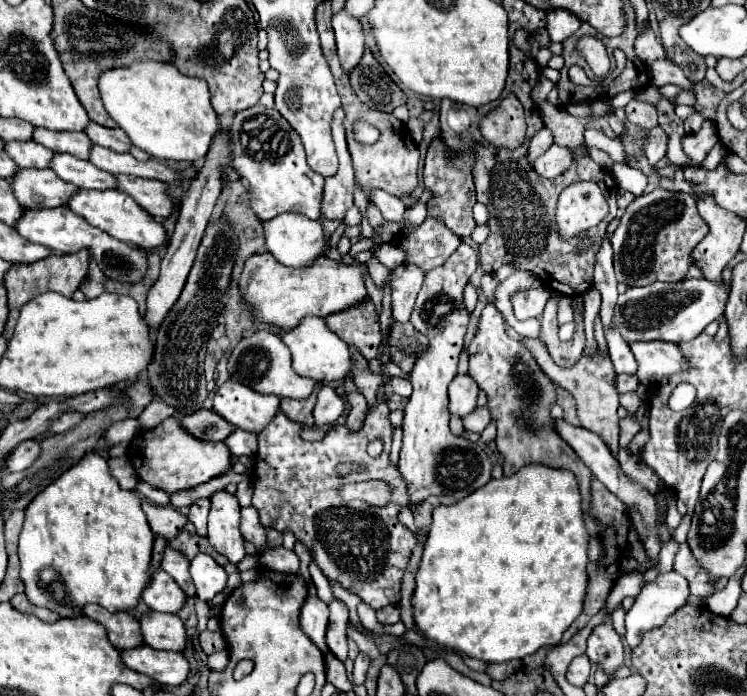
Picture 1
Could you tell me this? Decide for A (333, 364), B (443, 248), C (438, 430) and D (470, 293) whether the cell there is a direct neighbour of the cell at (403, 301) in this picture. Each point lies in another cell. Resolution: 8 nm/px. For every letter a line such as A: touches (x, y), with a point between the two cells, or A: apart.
A: apart
B: touches (416, 266)
C: touches (417, 296)
D: apart

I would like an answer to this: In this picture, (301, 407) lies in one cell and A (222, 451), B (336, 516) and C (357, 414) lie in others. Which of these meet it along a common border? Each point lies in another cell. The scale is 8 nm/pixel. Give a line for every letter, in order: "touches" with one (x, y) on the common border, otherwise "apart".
A: apart
B: touches (290, 417)
C: apart

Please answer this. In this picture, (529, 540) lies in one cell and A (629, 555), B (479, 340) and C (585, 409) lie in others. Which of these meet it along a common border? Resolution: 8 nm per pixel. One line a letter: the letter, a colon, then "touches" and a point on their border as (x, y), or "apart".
A: touches (582, 602)
B: touches (575, 479)
C: apart

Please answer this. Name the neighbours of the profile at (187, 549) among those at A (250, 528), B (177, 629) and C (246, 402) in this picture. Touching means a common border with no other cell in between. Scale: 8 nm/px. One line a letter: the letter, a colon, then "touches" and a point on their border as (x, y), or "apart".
A: apart
B: apart
C: apart

